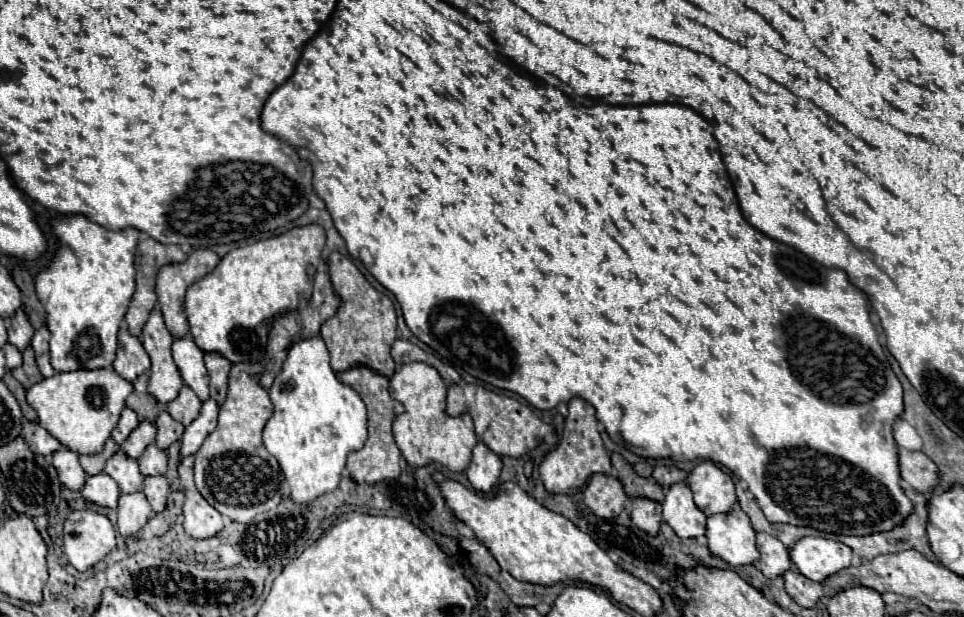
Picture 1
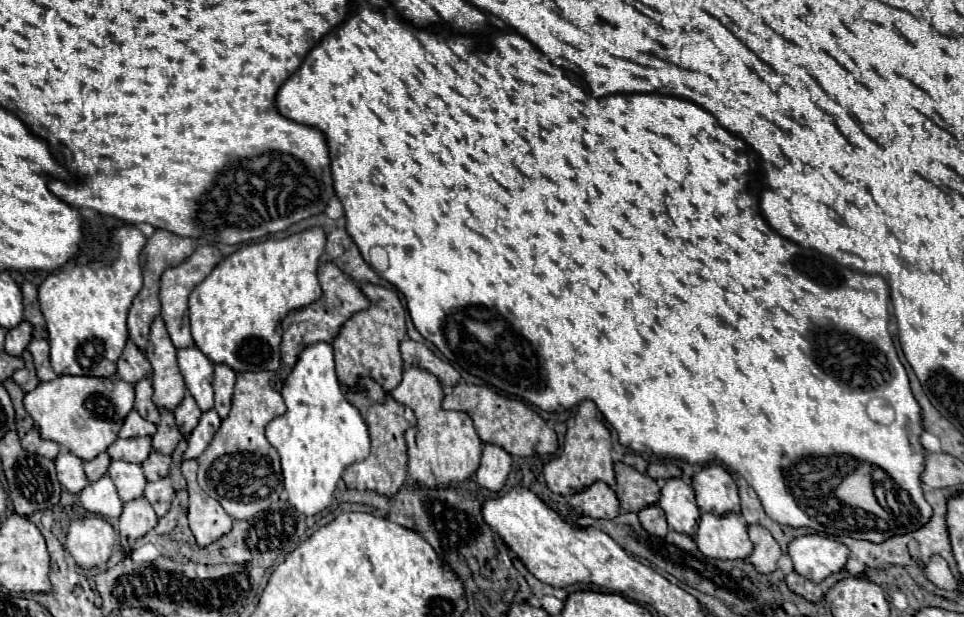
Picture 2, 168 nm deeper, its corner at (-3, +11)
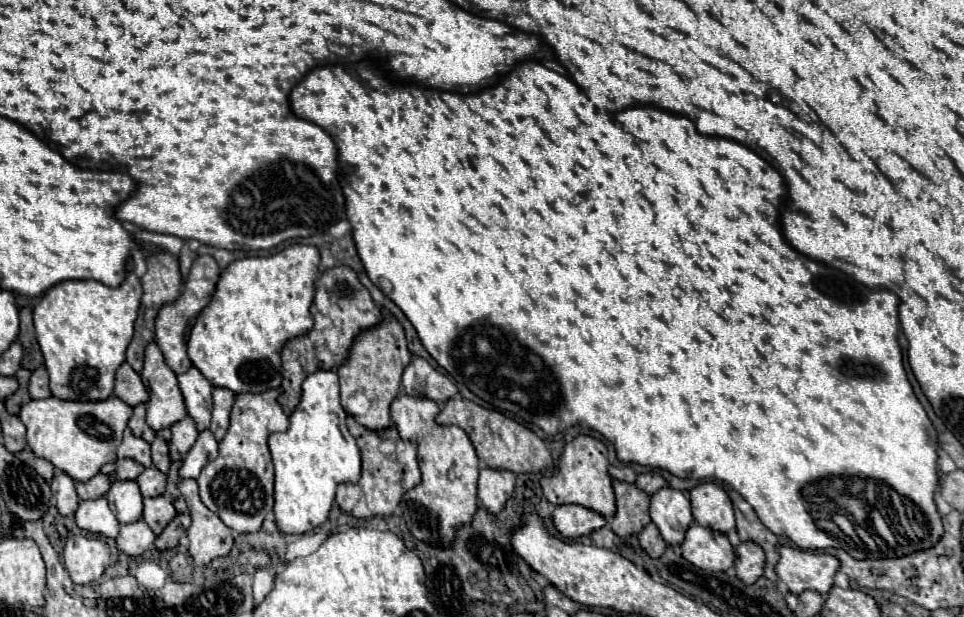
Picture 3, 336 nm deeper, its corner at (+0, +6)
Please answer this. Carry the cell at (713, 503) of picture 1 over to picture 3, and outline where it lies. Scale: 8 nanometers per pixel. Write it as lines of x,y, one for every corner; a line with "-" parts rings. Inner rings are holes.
706,481
700,483
690,491
690,501
692,501
692,513
694,521
698,525
704,525
712,531
718,533
728,533
734,529
734,507
732,501
728,499
726,491
714,483

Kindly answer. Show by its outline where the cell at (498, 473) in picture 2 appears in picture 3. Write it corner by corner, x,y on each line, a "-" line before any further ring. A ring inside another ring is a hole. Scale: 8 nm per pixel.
482,469
478,479
478,497
492,515
498,515
510,495
514,493
516,475
510,471
494,471
494,469

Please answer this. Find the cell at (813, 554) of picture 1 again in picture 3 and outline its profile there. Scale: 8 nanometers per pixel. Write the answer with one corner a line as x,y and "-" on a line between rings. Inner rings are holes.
782,547
774,571
778,579
784,581
788,589
796,595
800,595
806,589
826,595
834,583
832,579
838,567
838,559
828,553

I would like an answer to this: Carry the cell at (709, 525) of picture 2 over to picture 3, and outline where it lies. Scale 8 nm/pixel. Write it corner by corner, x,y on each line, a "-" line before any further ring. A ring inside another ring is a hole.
696,523
686,531
682,557
704,571
726,571
734,565
734,549
728,537

